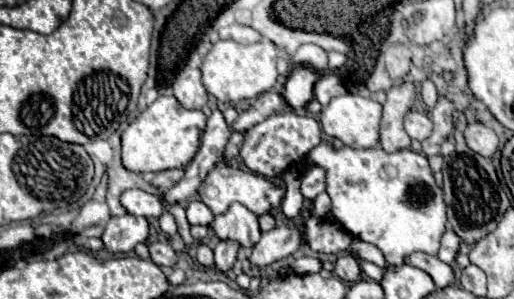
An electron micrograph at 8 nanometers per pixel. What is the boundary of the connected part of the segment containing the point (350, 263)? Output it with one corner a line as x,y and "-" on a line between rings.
344,253
344,255
338,257
334,273
344,283
356,283
356,281
360,281
360,265
358,265
358,261
350,253

